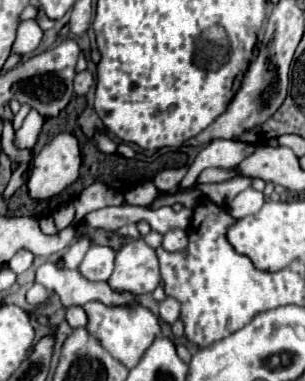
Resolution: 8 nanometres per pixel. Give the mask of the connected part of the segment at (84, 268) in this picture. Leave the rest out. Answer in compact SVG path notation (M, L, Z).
M93 244L83 262L79 264L79 272L83 278L91 280L91 282L107 282L111 278L111 272L113 272L113 266L115 266L115 250L111 246L99 246L99 244Z

